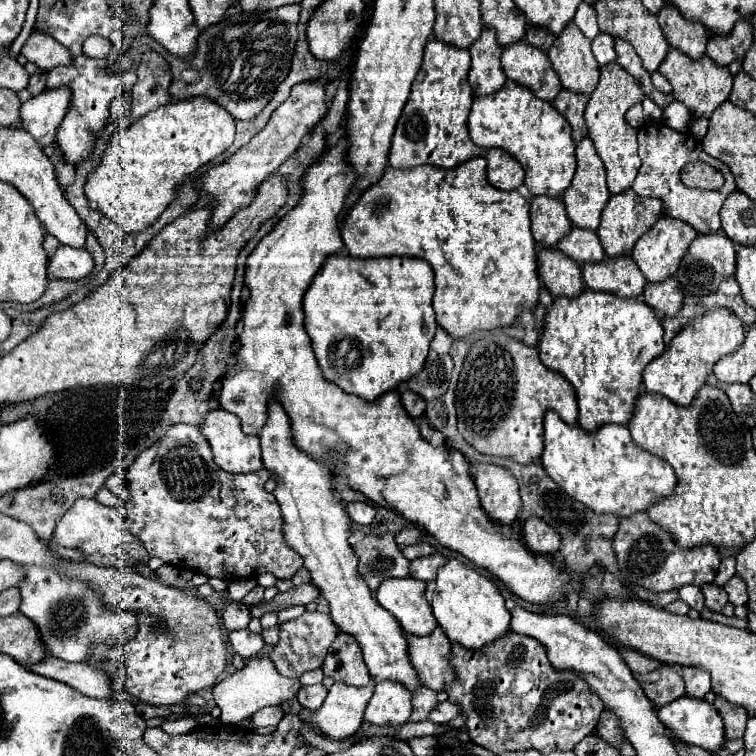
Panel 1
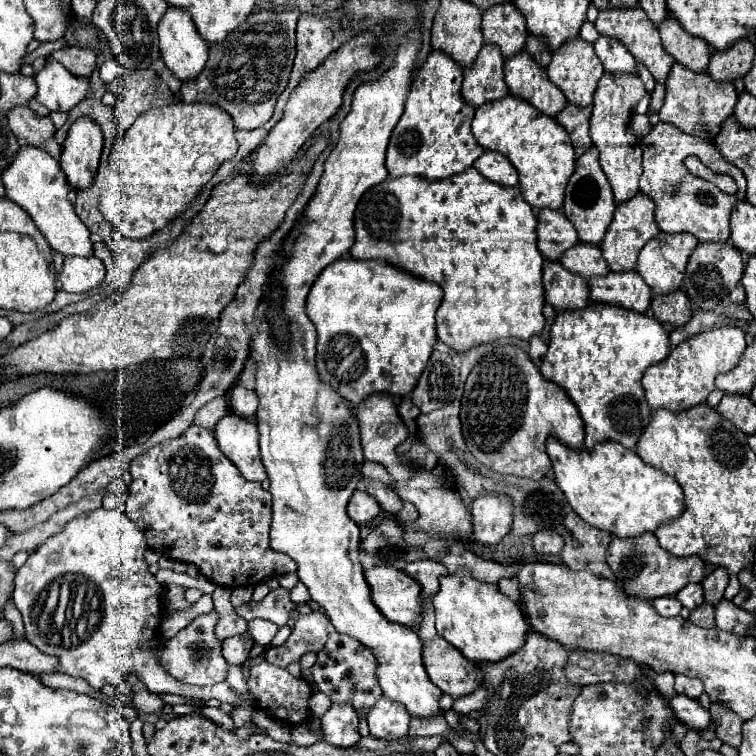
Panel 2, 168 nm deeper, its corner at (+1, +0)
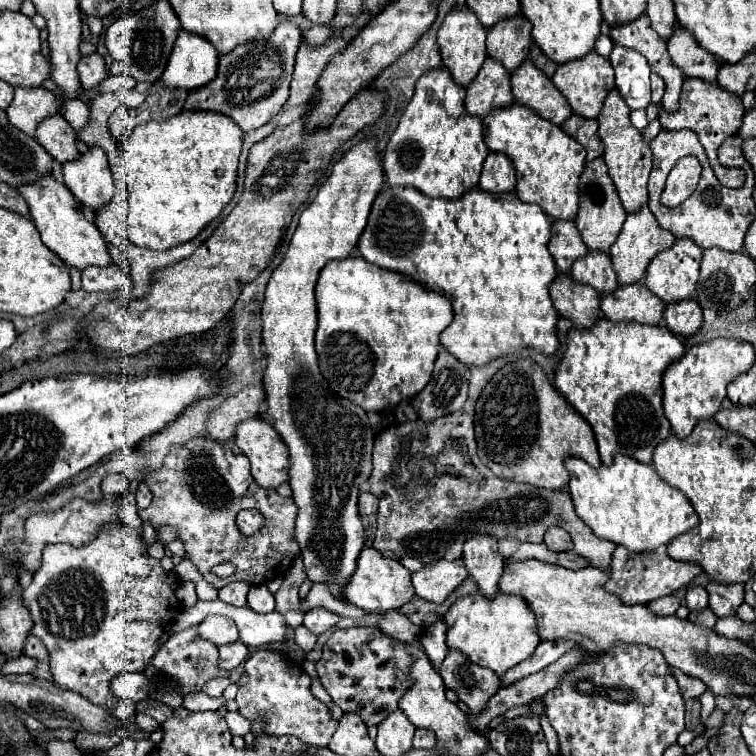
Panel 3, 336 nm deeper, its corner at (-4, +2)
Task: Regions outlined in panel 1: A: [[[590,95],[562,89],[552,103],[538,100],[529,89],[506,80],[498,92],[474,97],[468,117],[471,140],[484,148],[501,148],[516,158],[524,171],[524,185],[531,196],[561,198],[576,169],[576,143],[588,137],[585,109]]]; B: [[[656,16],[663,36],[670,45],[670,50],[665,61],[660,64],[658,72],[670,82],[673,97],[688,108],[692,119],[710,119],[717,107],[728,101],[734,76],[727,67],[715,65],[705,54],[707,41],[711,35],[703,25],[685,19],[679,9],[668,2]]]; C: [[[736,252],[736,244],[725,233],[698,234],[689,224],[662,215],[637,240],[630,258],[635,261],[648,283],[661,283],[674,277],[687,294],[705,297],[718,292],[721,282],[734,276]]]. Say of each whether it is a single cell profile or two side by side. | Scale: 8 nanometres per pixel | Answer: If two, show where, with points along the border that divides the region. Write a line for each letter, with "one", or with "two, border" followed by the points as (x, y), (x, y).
A: two, border (552, 103), (569, 124), (571, 137), (575, 143)
B: two, border (670, 47), (672, 46), (682, 51), (690, 59), (698, 59), (706, 55)
C: two, border (698, 234), (688, 245), (687, 251), (680, 260), (674, 276)

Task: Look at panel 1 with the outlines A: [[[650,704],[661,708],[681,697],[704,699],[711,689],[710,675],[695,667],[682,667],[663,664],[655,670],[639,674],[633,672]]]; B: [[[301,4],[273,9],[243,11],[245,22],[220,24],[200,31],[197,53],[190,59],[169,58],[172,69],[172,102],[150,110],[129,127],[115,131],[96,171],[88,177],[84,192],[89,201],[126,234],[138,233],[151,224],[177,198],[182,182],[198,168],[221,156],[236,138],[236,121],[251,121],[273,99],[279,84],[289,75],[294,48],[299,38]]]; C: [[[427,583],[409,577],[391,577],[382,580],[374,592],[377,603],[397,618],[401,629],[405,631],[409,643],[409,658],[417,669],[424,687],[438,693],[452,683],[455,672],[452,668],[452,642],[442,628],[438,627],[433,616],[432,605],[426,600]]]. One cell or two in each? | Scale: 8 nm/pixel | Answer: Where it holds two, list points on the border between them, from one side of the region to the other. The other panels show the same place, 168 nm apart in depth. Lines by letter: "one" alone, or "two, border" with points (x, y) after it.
A: two, border (681, 668), (681, 679), (687, 695)
B: two, border (173, 100), (196, 95), (208, 97), (216, 101), (235, 121)
C: two, border (437, 627), (422, 636), (408, 635)

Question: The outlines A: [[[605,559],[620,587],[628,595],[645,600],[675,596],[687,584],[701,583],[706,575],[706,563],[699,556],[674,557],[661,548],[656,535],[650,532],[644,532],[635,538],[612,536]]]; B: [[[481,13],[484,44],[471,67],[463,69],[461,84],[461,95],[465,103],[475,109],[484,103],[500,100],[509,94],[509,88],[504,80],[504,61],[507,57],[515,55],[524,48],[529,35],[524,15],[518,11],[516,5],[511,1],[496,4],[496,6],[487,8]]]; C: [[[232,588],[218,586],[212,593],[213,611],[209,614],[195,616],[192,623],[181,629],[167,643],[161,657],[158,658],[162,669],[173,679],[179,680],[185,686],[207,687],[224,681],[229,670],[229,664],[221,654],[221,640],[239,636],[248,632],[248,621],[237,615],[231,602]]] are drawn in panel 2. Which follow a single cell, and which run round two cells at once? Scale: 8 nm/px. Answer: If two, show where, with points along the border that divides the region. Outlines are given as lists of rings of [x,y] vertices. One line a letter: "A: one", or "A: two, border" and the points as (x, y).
A: one
B: two, border (484, 43), (493, 43), (506, 57)
C: two, border (212, 611), (216, 615), (213, 633), (220, 641)

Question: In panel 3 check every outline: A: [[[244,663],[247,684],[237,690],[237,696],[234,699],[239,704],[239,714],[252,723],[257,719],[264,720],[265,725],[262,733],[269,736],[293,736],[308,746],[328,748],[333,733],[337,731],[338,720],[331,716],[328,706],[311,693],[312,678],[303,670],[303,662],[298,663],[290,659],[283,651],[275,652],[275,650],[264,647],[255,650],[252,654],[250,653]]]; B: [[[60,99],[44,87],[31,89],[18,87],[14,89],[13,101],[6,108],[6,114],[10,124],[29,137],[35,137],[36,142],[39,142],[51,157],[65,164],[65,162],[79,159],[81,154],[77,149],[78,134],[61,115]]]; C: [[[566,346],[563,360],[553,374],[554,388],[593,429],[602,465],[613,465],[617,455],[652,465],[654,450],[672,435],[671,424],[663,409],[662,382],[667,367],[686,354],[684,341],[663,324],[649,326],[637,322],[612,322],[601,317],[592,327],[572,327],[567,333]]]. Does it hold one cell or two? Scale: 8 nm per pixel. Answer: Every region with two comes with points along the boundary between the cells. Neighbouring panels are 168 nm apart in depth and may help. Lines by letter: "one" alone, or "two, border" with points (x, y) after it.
A: one
B: two, border (60, 115), (51, 115), (42, 120), (36, 126), (34, 136)
C: one

